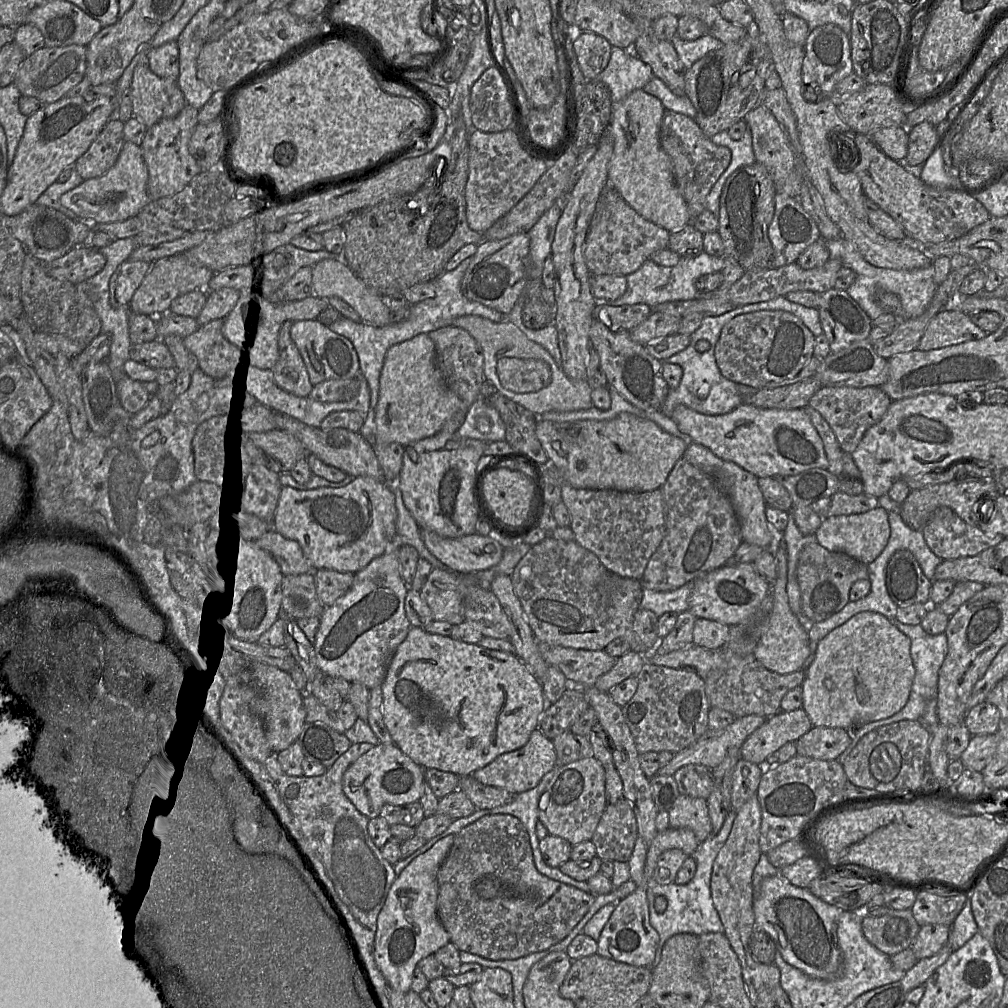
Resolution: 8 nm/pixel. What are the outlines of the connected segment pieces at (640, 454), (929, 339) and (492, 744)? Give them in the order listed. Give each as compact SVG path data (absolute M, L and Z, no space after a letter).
M622 412L609 420L538 420L536 435L562 480L577 489L647 492L661 488L687 449L682 439L665 432L655 422L628 412Z
M941 311L928 323L917 350L940 349L980 340L987 335L986 331L971 320L970 315L962 311Z
M411 627L405 640L397 647L385 680L381 685L381 690L383 696L383 720L393 739L393 743L422 768L434 768L452 772L459 777L472 775L476 770L485 767L498 756L523 747L528 742L532 732L538 729L540 717L547 707L540 680L514 653L490 650L479 644L469 644L454 640L450 636L431 634L424 628L419 627Z

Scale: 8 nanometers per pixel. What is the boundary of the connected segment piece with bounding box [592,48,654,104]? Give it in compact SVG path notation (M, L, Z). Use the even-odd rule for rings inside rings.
M612 48L606 68L592 81L605 83L613 104L616 104L634 90L643 89L653 77L651 67L631 50Z

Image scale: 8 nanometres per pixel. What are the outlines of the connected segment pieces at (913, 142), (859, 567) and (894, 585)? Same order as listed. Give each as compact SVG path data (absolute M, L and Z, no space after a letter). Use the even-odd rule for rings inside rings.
M923 122L911 128L908 132L908 151L905 157L905 167L920 167L933 151L941 146L946 128L938 135L936 127L929 122Z
M816 542L803 547L798 558L796 577L801 593L801 613L814 624L830 618L850 602L852 585L860 579L868 579L868 568L847 554L829 551Z
M898 550L886 566L886 588L898 606L930 605L932 581L923 573L919 563L908 550Z

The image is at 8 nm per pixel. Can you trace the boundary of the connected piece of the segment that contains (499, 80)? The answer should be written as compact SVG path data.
M494 66L473 84L469 108L472 125L477 130L500 132L510 128L512 107L508 88L502 74Z

